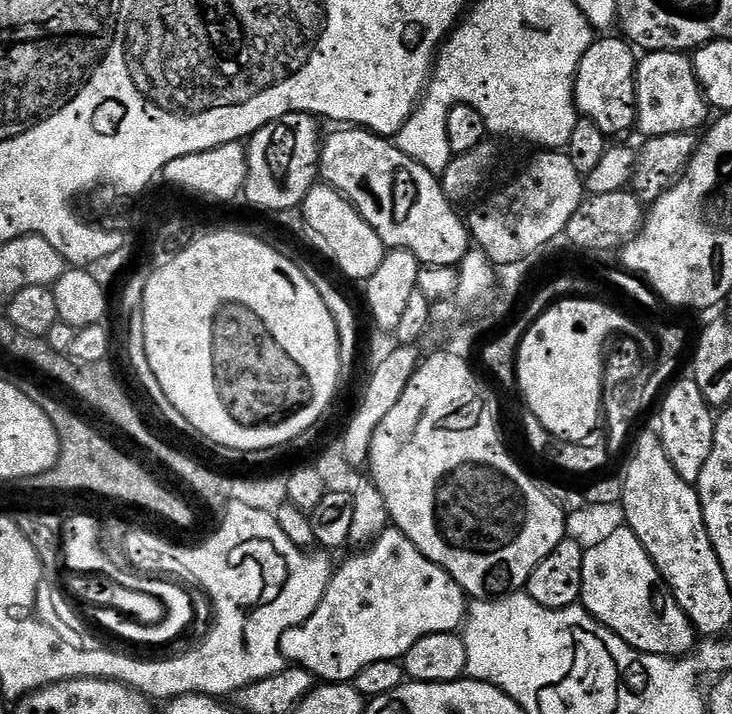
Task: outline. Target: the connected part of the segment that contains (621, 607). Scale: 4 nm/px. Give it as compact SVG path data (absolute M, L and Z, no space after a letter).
M627 526L615 530L610 538L606 538L598 545L591 546L584 553L582 562L582 594L580 595L582 606L586 611L606 625L618 638L622 638L630 646L638 651L655 656L671 656L679 658L689 655L697 647L698 633L690 622L690 618L678 606L678 602L668 591L660 576L660 571L654 566L650 554L638 542L638 538Z

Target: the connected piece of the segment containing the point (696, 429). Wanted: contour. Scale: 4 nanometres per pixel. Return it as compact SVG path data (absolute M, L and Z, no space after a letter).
M679 380L667 389L669 392L660 404L658 431L662 446L666 450L666 458L674 462L674 470L678 470L678 475L686 478L686 482L694 486L702 474L702 469L706 467L706 458L710 458L710 450L714 450L716 416L712 405L706 402L706 398L702 398L702 390L698 390L696 380Z

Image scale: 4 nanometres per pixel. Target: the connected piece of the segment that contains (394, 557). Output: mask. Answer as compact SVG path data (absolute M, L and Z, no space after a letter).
M395 530L383 532L376 541L367 545L361 552L364 552L361 556L356 556L353 560L346 561L341 568L339 565L333 571L332 580L328 583L328 589L322 598L322 602L316 608L316 612L310 614L307 622L299 624L296 628L286 630L286 634L282 634L280 639L280 652L283 654L285 661L289 665L306 669L313 678L320 682L342 684L355 681L356 675L362 670L366 670L366 666L383 660L400 660L410 650L410 646L414 646L414 642L418 642L418 638L426 638L426 634L456 632L466 619L466 594L458 586L458 582L454 582L446 570L442 570L434 562L430 562L430 558L422 555L418 550L418 546L414 546L414 542L410 542L410 538L406 538L406 534Z

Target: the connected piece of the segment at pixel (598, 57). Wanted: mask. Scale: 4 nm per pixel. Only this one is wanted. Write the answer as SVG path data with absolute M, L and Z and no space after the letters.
M612 38L593 39L590 50L582 54L582 62L576 71L576 110L583 119L594 122L598 130L609 138L620 136L623 132L636 128L636 65L637 53L627 39L608 40Z

